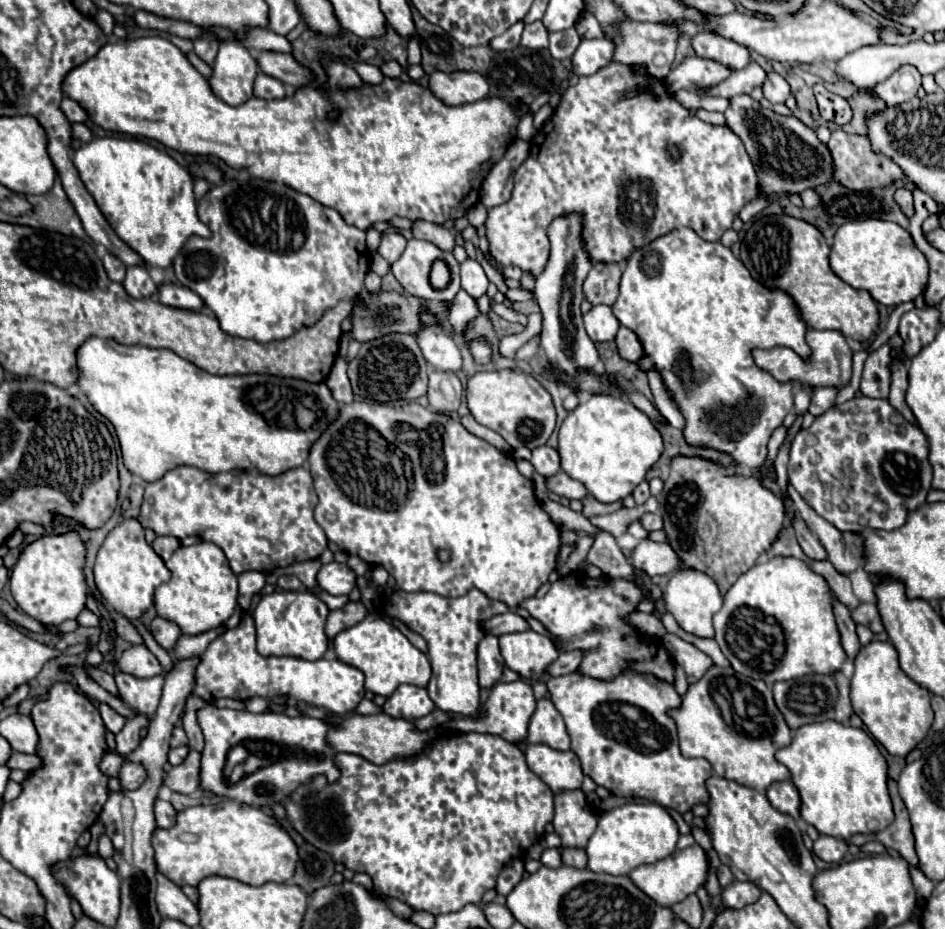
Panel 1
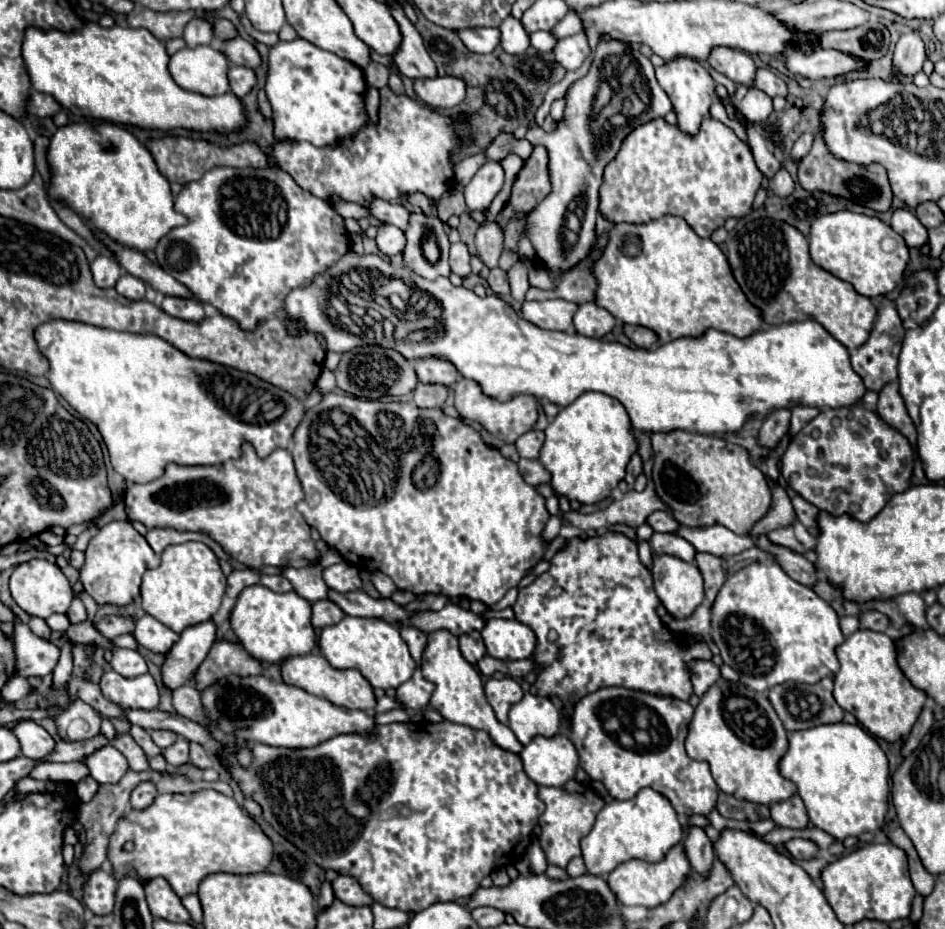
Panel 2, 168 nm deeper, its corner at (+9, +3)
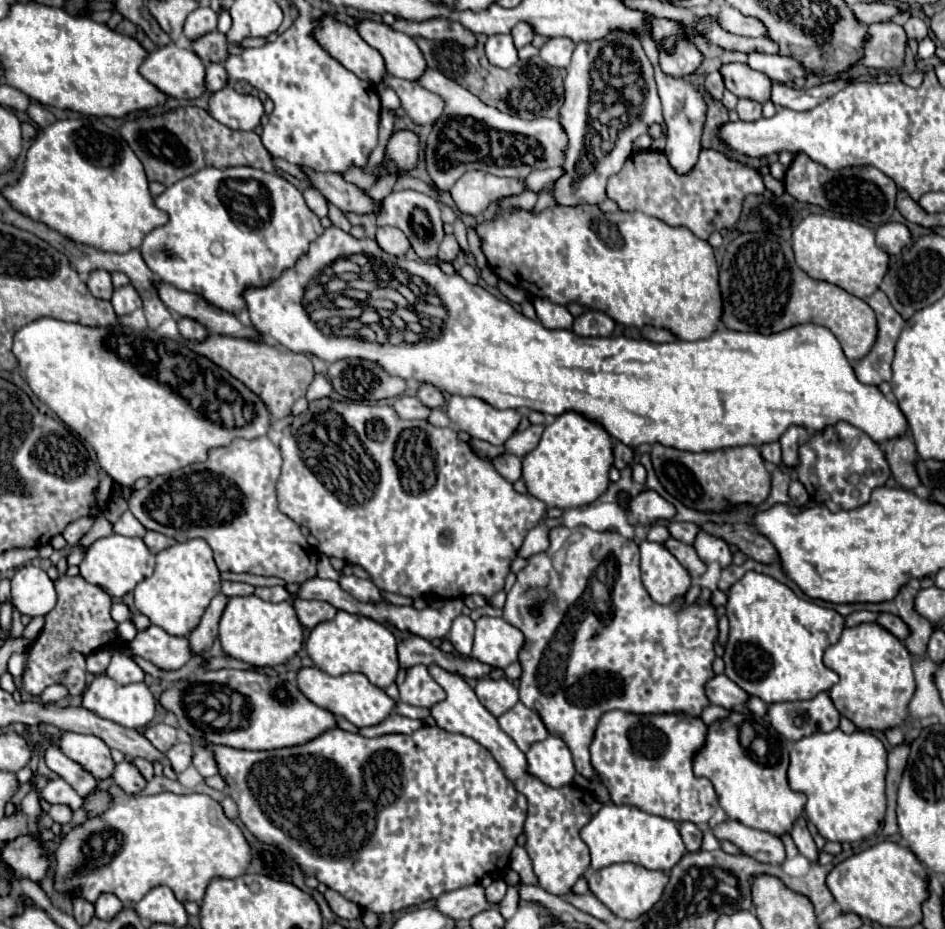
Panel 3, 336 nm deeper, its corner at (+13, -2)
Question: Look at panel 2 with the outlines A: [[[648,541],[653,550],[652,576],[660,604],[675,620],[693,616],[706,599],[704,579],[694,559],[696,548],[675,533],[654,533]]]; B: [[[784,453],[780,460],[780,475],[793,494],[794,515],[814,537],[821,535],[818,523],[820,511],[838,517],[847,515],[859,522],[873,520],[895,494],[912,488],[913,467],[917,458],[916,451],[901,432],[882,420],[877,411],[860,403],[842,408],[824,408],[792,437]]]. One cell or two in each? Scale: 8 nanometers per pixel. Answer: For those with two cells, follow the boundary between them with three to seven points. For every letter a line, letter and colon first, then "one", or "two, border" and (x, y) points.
A: two, border (654, 557), (670, 554), (694, 563)
B: two, border (793, 495), (802, 497), (820, 510)

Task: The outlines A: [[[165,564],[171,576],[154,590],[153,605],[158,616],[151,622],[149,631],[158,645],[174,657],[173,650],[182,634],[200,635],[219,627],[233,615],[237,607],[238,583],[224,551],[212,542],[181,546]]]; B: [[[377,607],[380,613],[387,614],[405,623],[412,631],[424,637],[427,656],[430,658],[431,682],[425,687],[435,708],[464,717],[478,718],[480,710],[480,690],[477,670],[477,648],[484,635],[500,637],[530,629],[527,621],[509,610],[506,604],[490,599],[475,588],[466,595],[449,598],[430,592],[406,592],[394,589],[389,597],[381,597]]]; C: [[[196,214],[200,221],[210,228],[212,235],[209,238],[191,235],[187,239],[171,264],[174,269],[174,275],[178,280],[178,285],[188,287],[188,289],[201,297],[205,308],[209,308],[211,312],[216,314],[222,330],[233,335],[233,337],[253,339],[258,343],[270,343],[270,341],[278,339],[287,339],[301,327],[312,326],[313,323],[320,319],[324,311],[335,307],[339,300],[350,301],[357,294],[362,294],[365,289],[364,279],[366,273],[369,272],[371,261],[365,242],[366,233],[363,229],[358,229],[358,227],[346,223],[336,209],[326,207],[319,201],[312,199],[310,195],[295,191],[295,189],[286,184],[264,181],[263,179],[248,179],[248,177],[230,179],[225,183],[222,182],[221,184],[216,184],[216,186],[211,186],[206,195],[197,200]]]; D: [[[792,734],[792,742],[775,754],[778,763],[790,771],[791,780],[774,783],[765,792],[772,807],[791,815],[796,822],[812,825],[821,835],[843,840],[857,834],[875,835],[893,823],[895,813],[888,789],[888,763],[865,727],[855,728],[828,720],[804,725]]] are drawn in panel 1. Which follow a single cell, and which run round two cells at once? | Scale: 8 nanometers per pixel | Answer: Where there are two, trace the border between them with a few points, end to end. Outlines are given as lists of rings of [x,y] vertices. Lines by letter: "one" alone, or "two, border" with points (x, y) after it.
A: two, border (157, 616), (170, 620), (183, 633)
B: two, border (508, 610), (493, 614), (480, 624), (487, 633)
C: one
D: two, border (791, 779), (800, 797), (799, 814), (801, 820)

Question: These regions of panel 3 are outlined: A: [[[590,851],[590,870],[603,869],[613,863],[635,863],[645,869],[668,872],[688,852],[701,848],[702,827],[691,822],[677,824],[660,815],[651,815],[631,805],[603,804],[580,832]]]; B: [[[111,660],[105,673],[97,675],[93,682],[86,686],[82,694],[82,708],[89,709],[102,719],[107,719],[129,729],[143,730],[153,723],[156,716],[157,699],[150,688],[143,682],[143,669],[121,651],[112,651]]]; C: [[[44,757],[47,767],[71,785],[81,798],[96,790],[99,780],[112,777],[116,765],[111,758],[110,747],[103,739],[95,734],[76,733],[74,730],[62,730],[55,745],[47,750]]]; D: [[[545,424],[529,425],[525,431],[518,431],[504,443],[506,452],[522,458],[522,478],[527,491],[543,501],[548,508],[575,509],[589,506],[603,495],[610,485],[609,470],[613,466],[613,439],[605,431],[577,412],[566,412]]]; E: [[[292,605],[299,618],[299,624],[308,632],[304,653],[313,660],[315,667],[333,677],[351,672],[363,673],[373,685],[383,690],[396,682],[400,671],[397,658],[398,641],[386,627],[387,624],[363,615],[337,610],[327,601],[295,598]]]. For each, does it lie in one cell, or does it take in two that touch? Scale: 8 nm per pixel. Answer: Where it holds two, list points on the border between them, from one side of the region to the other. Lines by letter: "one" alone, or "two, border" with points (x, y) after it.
A: two, border (678, 824), (678, 833), (687, 852)
B: two, border (104, 673), (119, 684), (142, 682)
C: two, border (55, 745), (65, 755), (82, 764), (98, 780)
D: two, border (545, 424), (538, 443), (521, 457)
E: two, border (338, 610), (329, 620), (322, 620), (307, 631)

